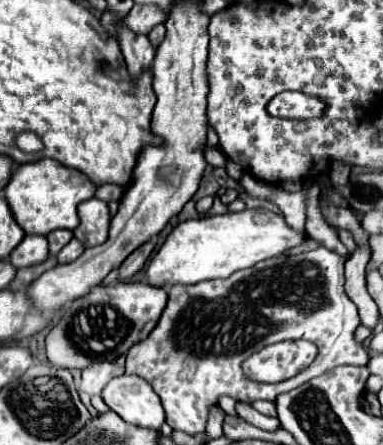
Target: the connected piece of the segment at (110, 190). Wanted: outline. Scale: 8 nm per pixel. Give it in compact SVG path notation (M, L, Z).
M100 185L96 191L96 197L102 201L118 201L122 197L122 187L120 185Z

